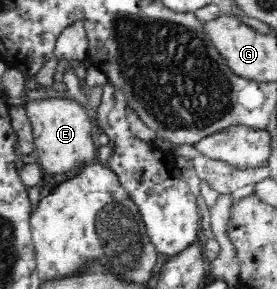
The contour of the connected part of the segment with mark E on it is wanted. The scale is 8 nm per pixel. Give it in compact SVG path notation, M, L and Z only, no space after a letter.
M69 97L27 98L24 103L25 115L32 125L37 163L45 169L45 173L56 175L75 171L97 155L93 142L95 122L89 106Z

